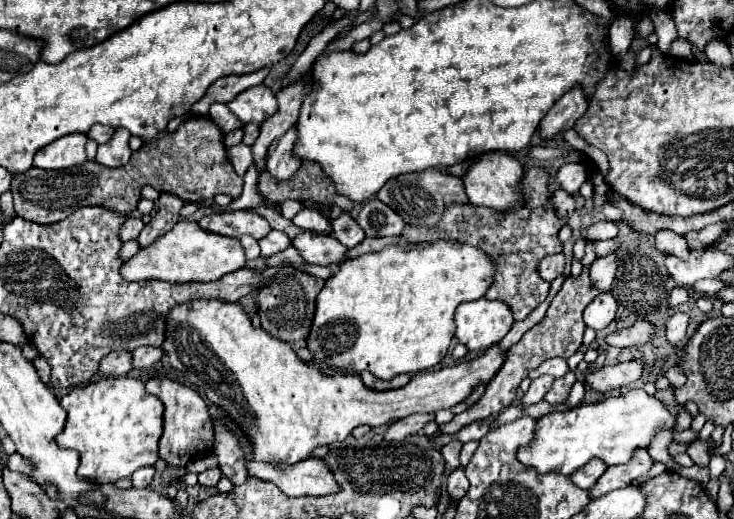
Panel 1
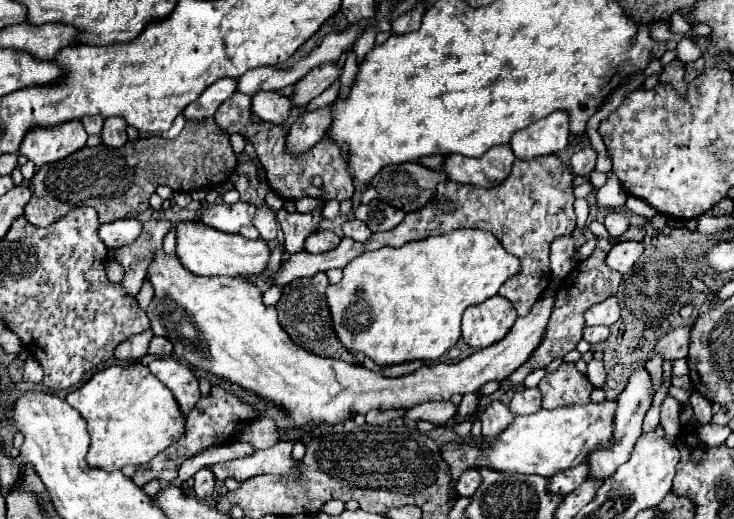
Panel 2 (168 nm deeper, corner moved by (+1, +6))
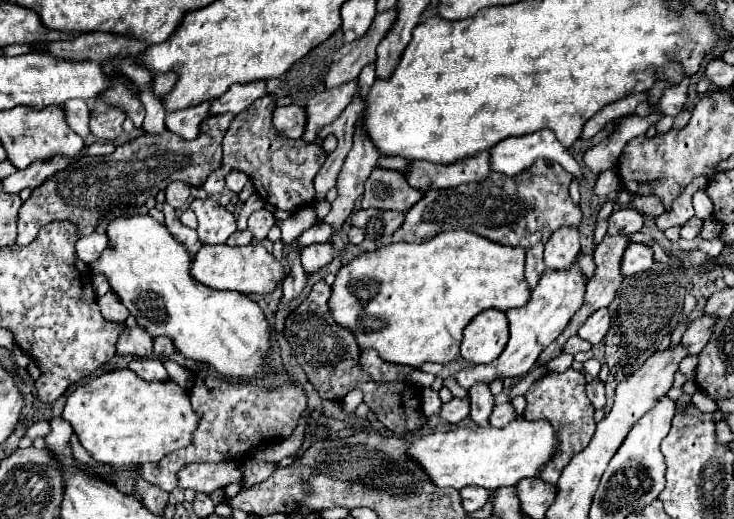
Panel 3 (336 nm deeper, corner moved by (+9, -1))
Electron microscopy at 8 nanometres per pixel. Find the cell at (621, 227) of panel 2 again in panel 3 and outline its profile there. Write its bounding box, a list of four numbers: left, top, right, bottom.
[607,209,643,235]

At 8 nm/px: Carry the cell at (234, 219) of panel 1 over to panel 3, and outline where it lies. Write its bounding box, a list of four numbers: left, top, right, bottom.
[189,199,237,245]

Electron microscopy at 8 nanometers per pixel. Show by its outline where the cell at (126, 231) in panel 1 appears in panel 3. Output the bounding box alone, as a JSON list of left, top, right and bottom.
[75,233,107,263]

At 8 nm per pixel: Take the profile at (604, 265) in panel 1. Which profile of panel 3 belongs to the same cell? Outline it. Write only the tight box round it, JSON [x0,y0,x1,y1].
[621,243,653,277]

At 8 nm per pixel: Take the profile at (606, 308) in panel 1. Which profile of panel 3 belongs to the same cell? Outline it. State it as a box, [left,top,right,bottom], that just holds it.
[579,307,609,345]

